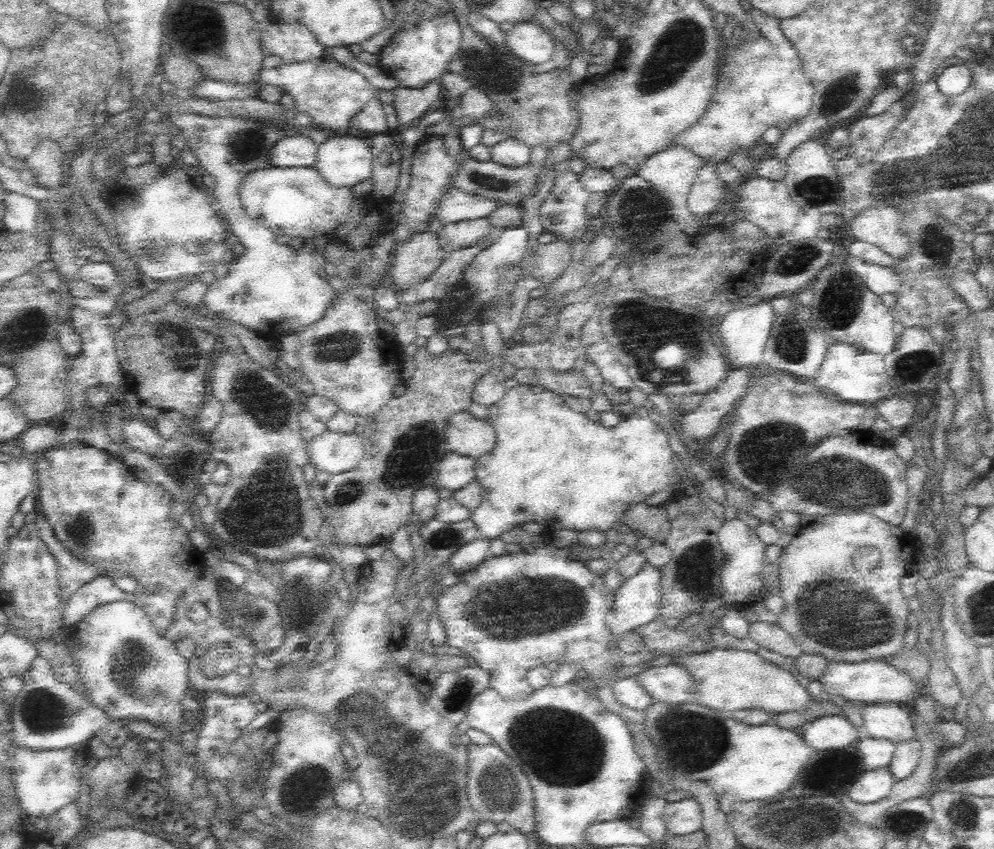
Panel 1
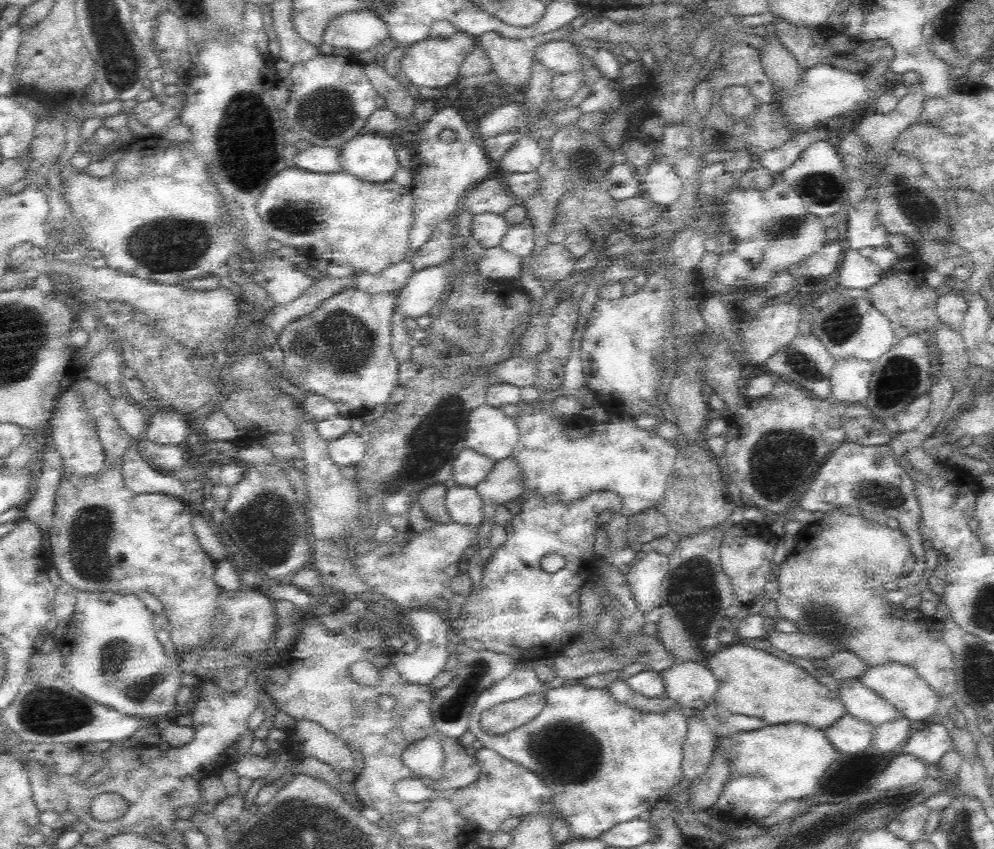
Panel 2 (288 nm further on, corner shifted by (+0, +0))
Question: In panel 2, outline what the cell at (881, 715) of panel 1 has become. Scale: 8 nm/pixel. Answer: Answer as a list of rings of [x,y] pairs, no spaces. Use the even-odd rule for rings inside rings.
[[[850,678],[850,680],[840,682],[838,694],[846,706],[846,714],[850,714],[856,720],[862,720],[874,728],[894,722],[898,718],[904,718],[904,714],[898,708],[894,708],[884,698],[880,698],[874,690],[866,688],[860,682],[860,678]]]

